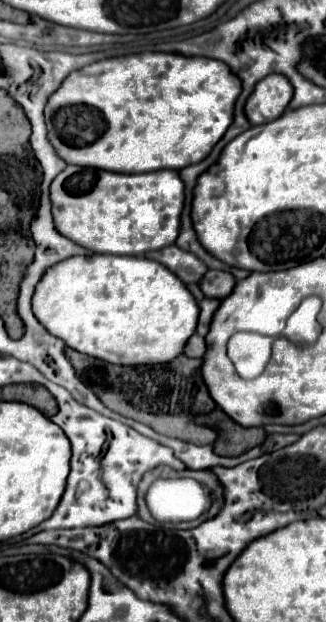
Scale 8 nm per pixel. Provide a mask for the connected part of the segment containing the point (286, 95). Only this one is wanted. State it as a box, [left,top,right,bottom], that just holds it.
[245,74,293,124]

